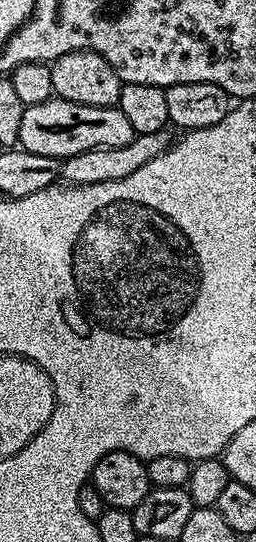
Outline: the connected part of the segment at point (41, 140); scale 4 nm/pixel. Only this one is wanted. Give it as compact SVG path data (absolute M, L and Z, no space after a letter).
M53 99L25 108L18 145L34 155L63 159L91 149L126 147L136 135L134 127L130 127L130 122L127 121L126 115L122 115L119 107L86 107Z

